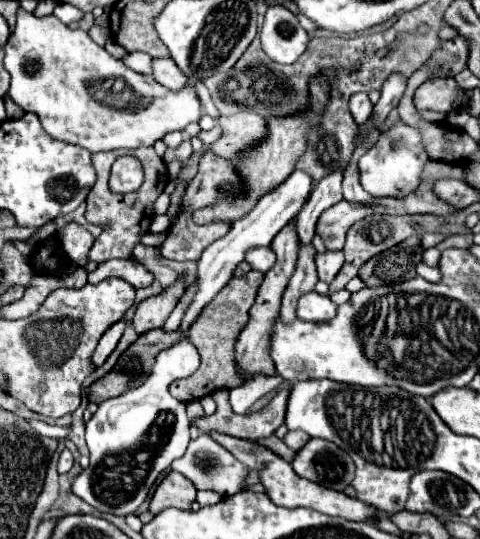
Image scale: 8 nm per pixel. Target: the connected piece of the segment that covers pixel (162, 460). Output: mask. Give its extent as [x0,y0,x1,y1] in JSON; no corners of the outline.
[72,338,200,516]

